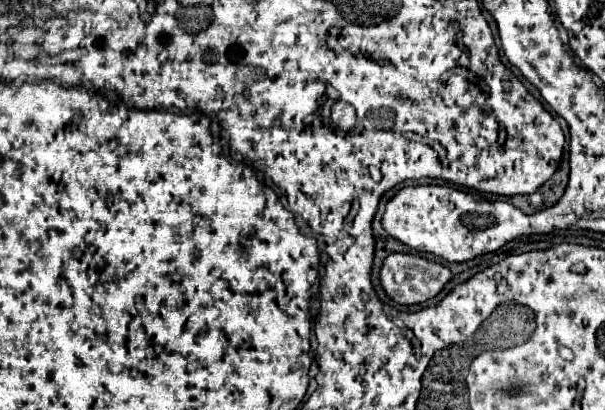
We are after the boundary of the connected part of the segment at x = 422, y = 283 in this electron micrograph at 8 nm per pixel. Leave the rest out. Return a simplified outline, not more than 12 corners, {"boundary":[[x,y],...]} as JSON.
{"boundary":[[389,254],[381,284],[397,304],[437,296],[453,274],[415,254]]}

